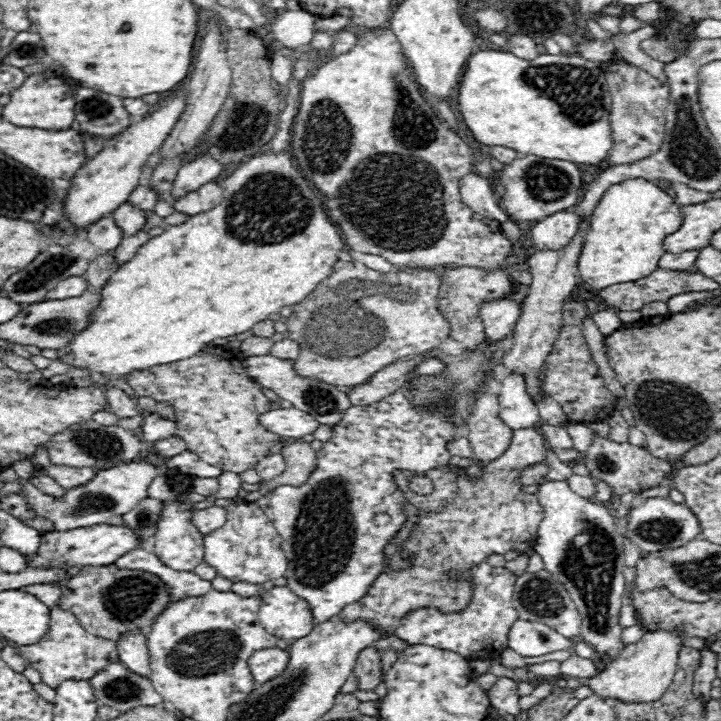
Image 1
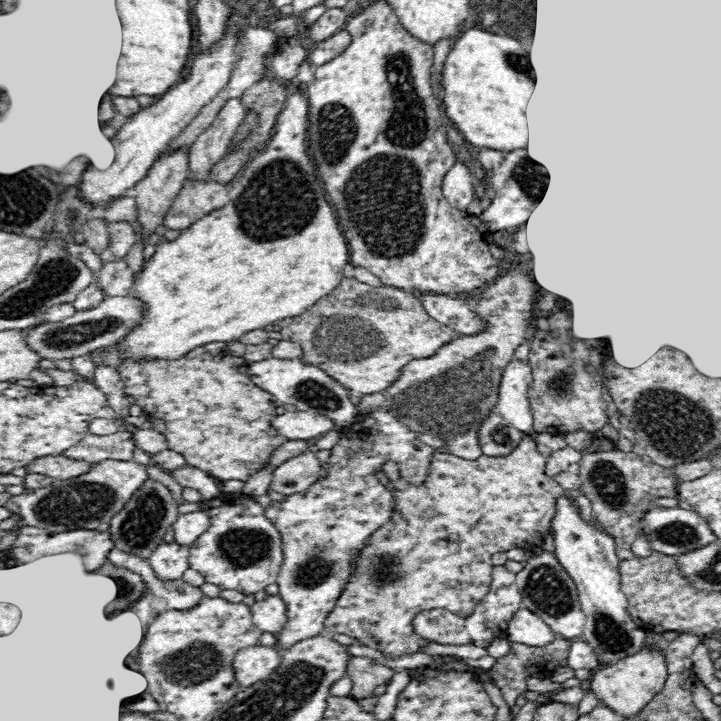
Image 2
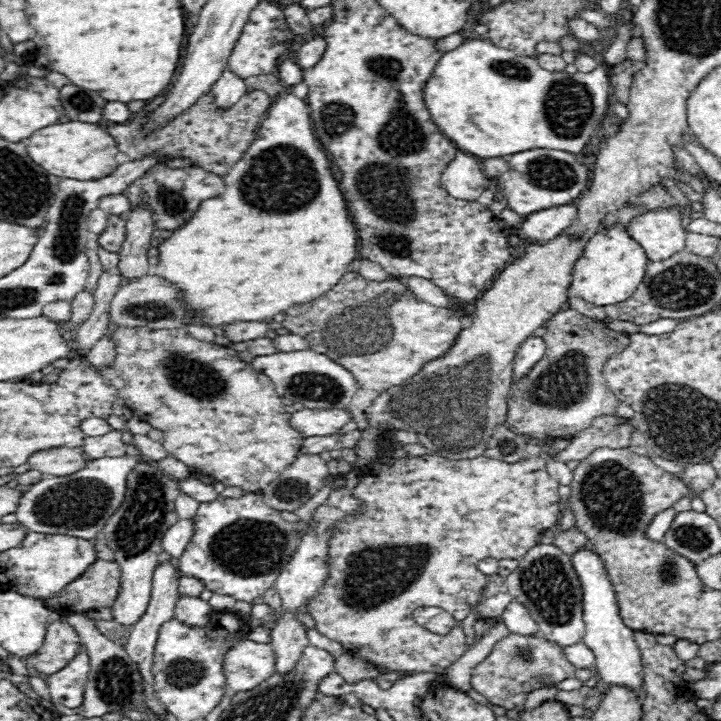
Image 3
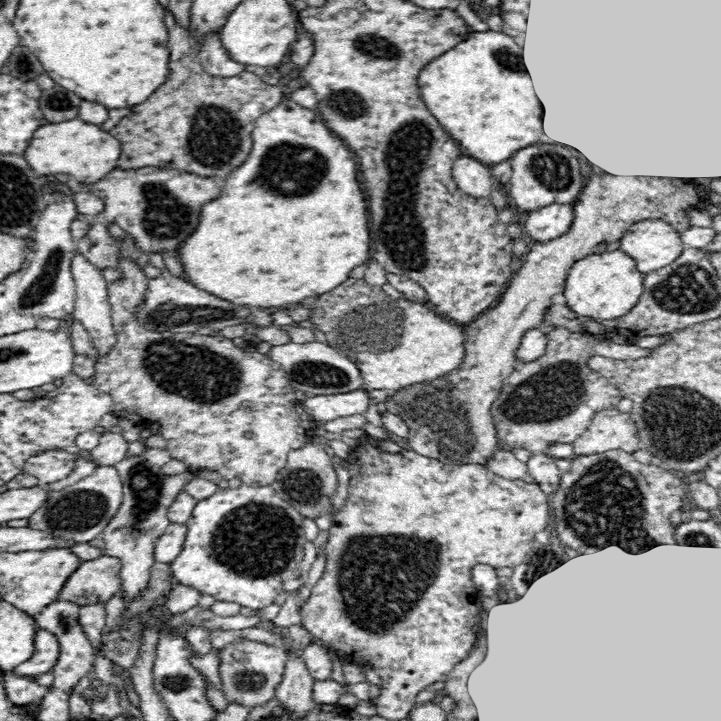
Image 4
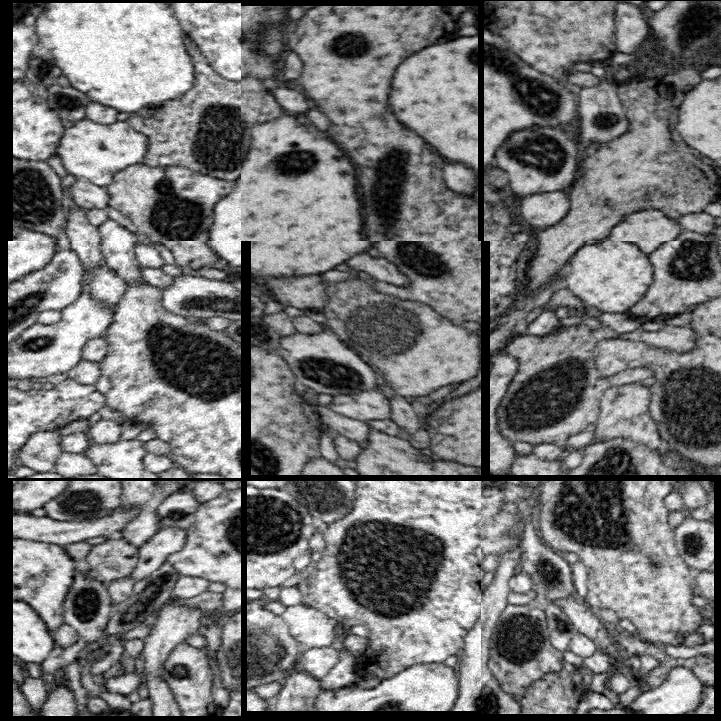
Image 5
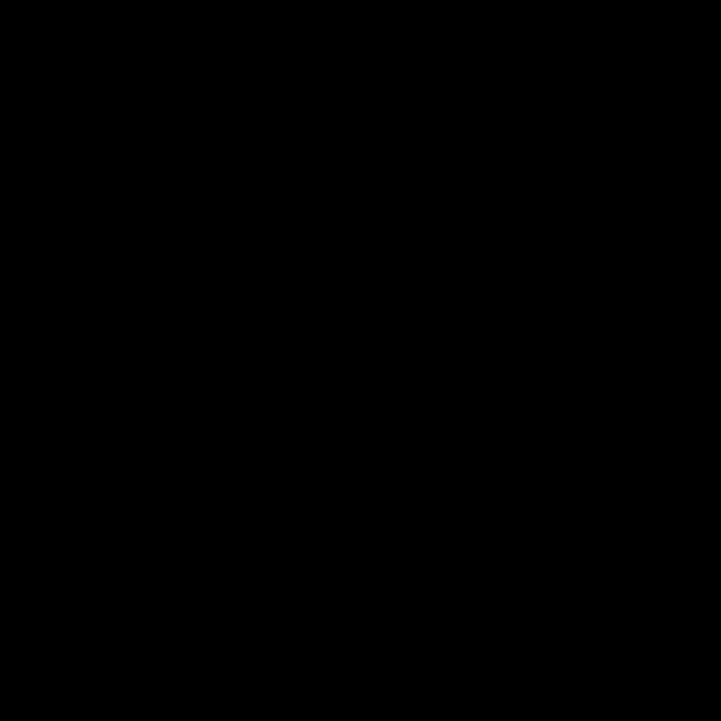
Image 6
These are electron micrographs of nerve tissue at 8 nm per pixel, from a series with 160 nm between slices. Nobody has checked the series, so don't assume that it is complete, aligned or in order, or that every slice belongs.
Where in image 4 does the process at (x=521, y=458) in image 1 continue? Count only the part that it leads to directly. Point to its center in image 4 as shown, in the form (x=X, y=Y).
(x=401, y=592)

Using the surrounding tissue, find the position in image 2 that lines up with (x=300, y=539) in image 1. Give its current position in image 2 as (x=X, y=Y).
(x=297, y=539)

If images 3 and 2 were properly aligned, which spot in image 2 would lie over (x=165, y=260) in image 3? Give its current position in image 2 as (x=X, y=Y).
(x=166, y=270)

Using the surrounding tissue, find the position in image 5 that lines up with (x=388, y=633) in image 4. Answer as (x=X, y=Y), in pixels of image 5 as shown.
(x=400, y=604)

